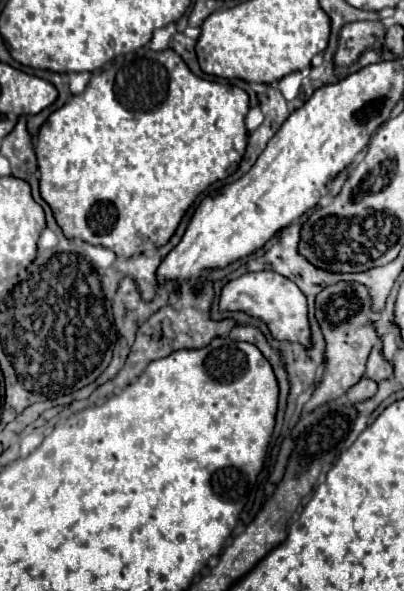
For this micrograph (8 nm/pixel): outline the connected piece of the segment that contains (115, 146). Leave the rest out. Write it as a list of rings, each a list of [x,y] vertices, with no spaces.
[[[142,47],[134,53],[126,53],[116,57],[106,71],[96,71],[92,75],[92,81],[86,85],[86,89],[80,95],[74,95],[64,107],[56,109],[46,123],[40,127],[37,140],[35,140],[35,156],[38,157],[38,169],[40,169],[40,195],[42,199],[50,205],[56,223],[62,227],[64,235],[68,239],[82,239],[92,245],[102,245],[112,249],[118,257],[132,257],[134,253],[144,253],[146,249],[156,249],[168,243],[168,239],[176,233],[182,217],[186,211],[192,207],[196,197],[212,183],[226,179],[238,169],[238,163],[244,155],[246,149],[246,139],[248,131],[244,125],[244,117],[250,109],[248,105],[248,93],[240,87],[228,85],[228,83],[218,83],[218,81],[208,81],[202,77],[196,77],[182,57],[176,51],[152,51],[150,47]]]

